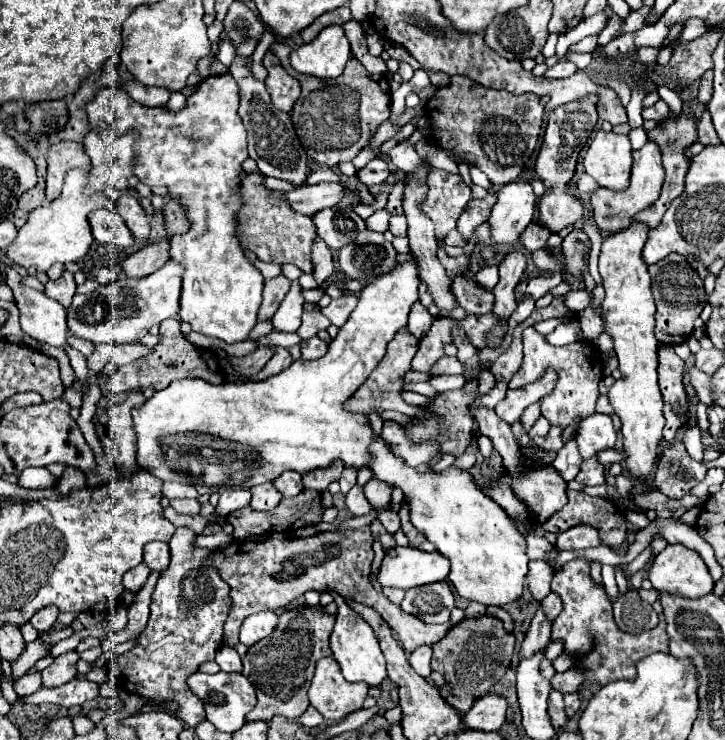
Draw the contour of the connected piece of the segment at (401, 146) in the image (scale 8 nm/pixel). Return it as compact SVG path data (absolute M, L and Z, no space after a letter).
M398 141L388 153L386 153L386 159L398 169L398 171L412 171L418 163L420 158L415 148L408 143Z

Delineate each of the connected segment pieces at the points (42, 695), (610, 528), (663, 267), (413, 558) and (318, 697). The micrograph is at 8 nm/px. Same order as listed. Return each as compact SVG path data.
M72 679L66 685L60 685L56 689L38 689L28 697L18 697L22 703L38 705L52 703L60 707L74 707L74 705L84 705L86 701L92 701L100 695L100 687L96 683L90 683L86 679Z
M568 491L568 505L544 521L542 529L558 535L576 525L592 525L600 531L602 543L612 549L620 547L628 535L626 517L612 501Z
M676 253L650 265L648 273L652 277L652 295L656 301L656 333L654 333L656 339L666 345L684 343L694 329L694 319L700 317L706 305L704 281L686 263L686 257L676 255Z
M396 547L384 555L378 583L384 587L412 589L434 581L444 581L448 577L450 563L442 553L420 551L414 547Z
M322 657L316 665L308 699L326 721L338 723L348 713L362 709L366 693L368 685L348 683L342 677L336 661L332 661L332 657Z

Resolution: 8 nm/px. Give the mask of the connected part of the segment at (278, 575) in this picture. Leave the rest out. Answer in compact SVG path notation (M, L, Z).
M358 527L358 529L340 529L340 531L324 531L318 533L314 537L308 539L296 539L296 537L288 537L288 539L266 539L264 543L260 541L234 541L230 543L226 549L218 549L212 557L212 563L216 565L220 577L230 585L232 589L232 609L228 613L228 623L224 625L224 645L234 647L238 643L238 631L242 621L258 611L278 611L284 609L292 603L296 603L306 591L314 589L314 591L336 591L338 595L346 597L346 599L354 599L358 603L364 603L368 607L372 607L374 611L378 611L382 615L382 619L390 625L390 629L396 633L396 637L400 639L402 647L412 653L416 647L420 645L432 645L438 643L448 629L452 627L450 621L442 623L442 625L426 625L424 621L404 613L398 605L394 605L392 601L388 601L388 597L384 597L382 591L378 591L368 575L370 575L370 565L374 559L374 551L372 551L372 543L374 537L370 533L370 527Z

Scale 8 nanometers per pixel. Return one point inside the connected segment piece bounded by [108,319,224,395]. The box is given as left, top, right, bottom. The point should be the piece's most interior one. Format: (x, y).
(174, 358)

